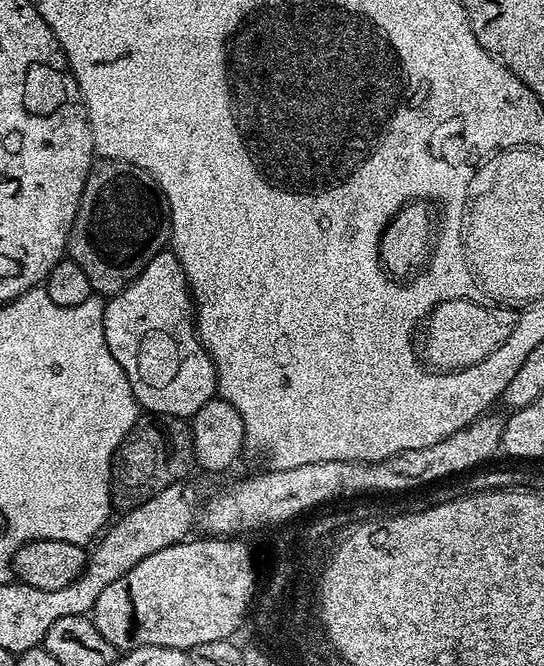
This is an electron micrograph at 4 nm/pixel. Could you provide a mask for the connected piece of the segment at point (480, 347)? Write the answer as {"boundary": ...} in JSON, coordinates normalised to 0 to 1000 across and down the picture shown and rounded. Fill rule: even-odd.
{"boundary":[[[829,446],[794,467],[787,479],[779,526],[792,551],[807,557],[846,557],[864,548],[882,547],[908,526],[928,517],[945,491],[936,471],[914,471],[873,449]]]}

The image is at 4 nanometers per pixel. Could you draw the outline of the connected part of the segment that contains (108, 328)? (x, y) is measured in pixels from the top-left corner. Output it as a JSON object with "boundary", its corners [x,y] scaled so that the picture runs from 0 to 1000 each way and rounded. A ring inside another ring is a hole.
{"boundary":[[[314,375],[290,380],[215,444],[191,458],[191,500],[202,532],[224,550],[246,586],[252,608],[272,622],[351,628],[381,601],[399,593],[397,551],[360,500],[360,476],[346,419]]]}

